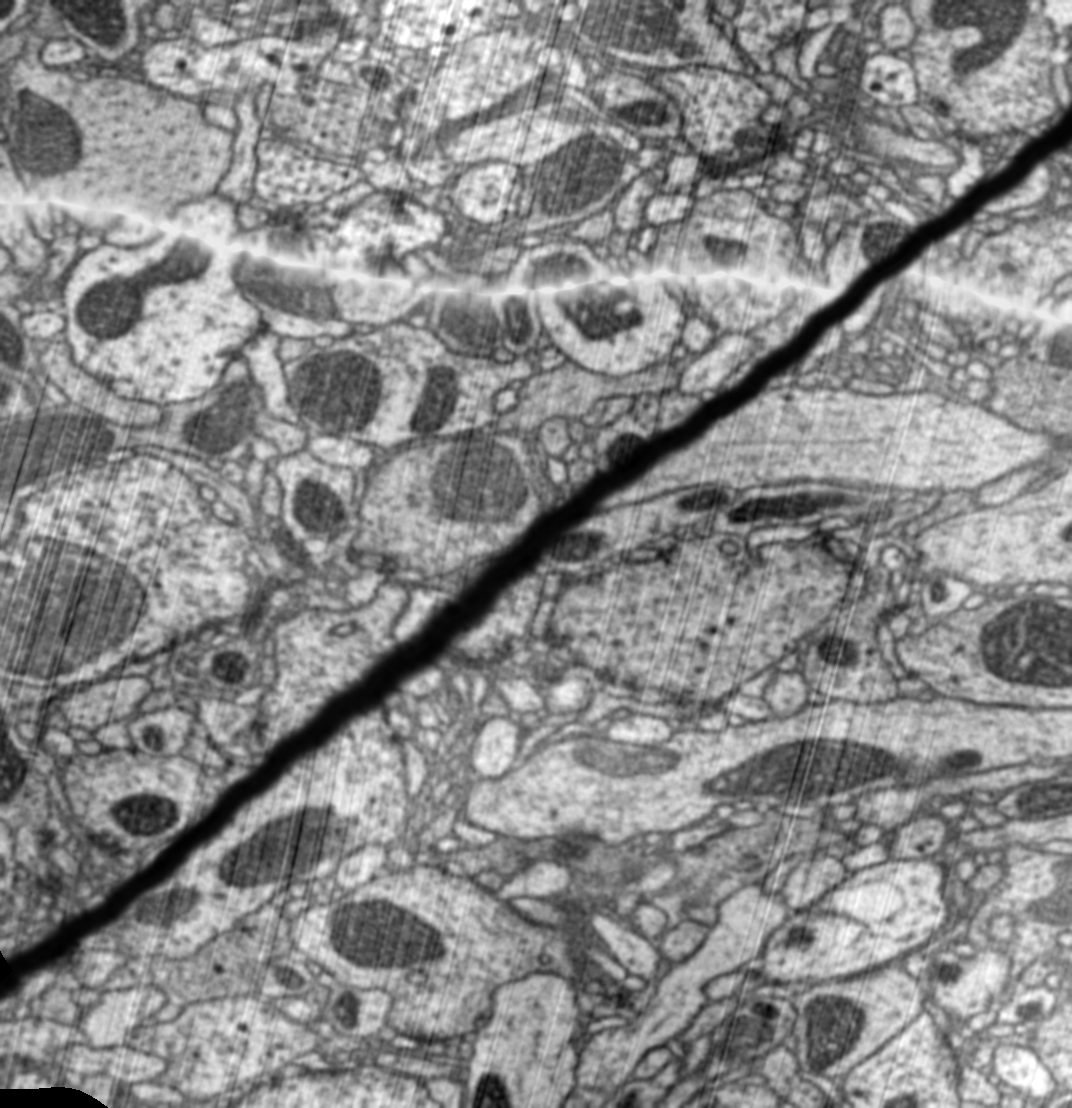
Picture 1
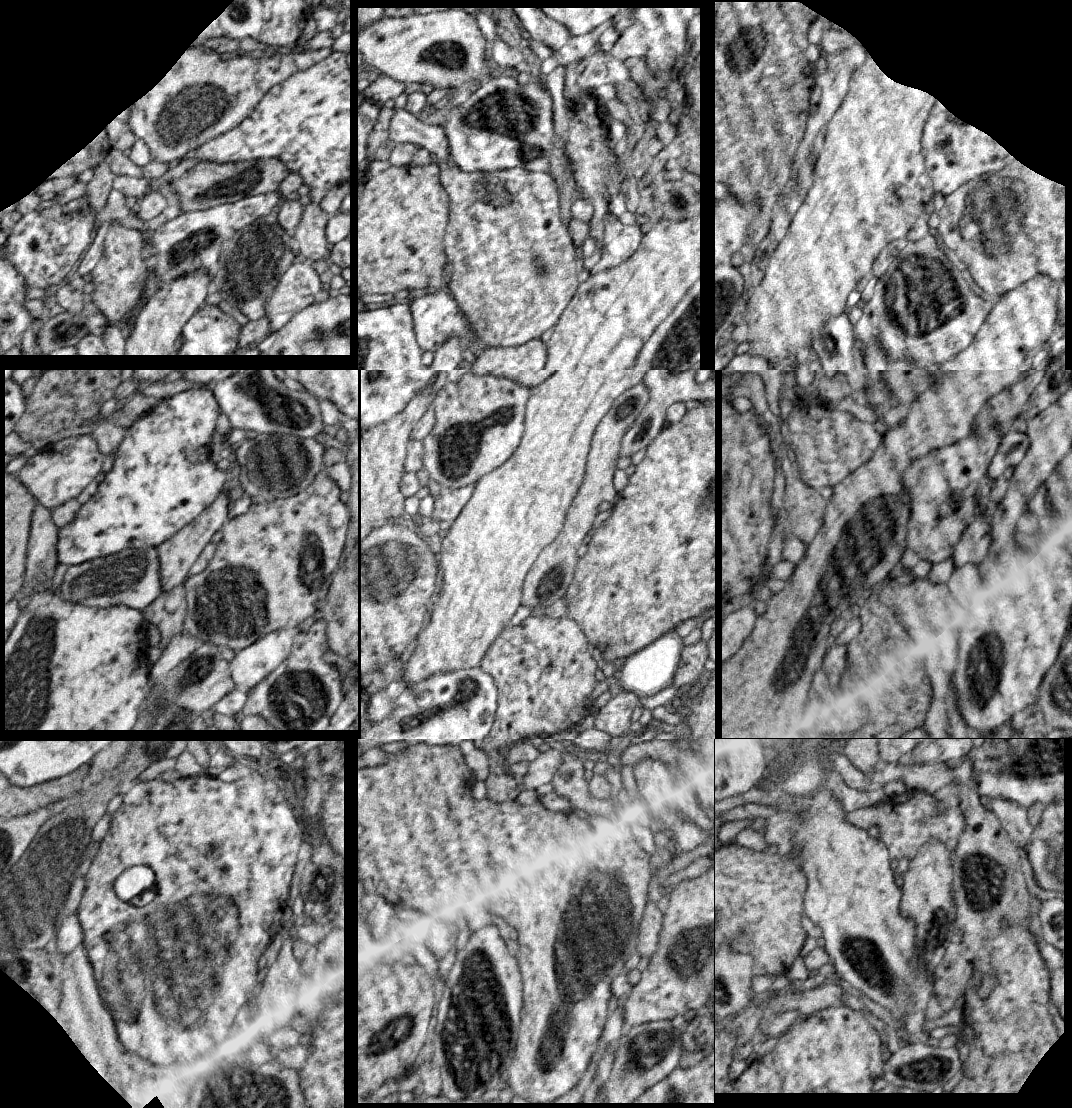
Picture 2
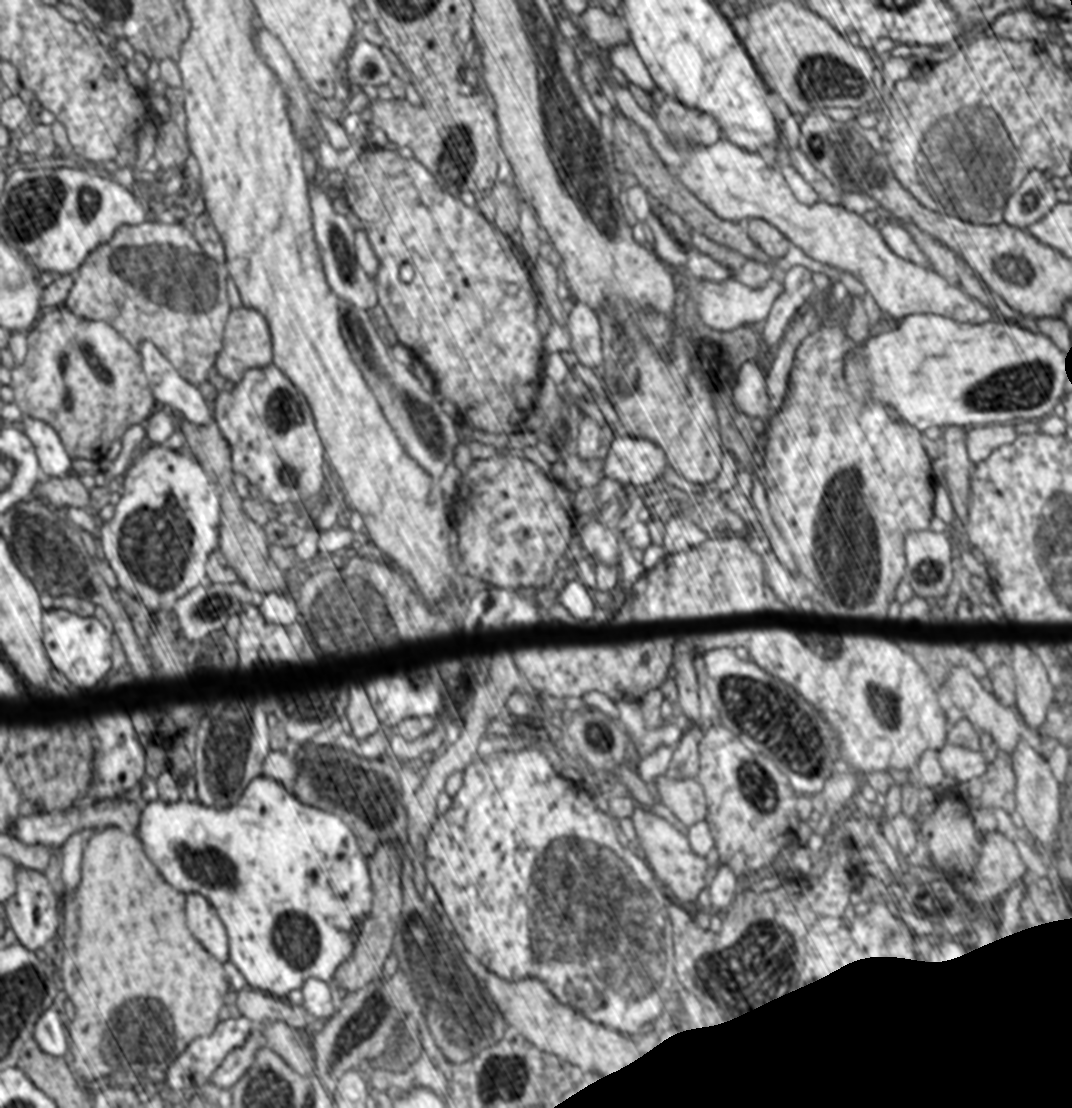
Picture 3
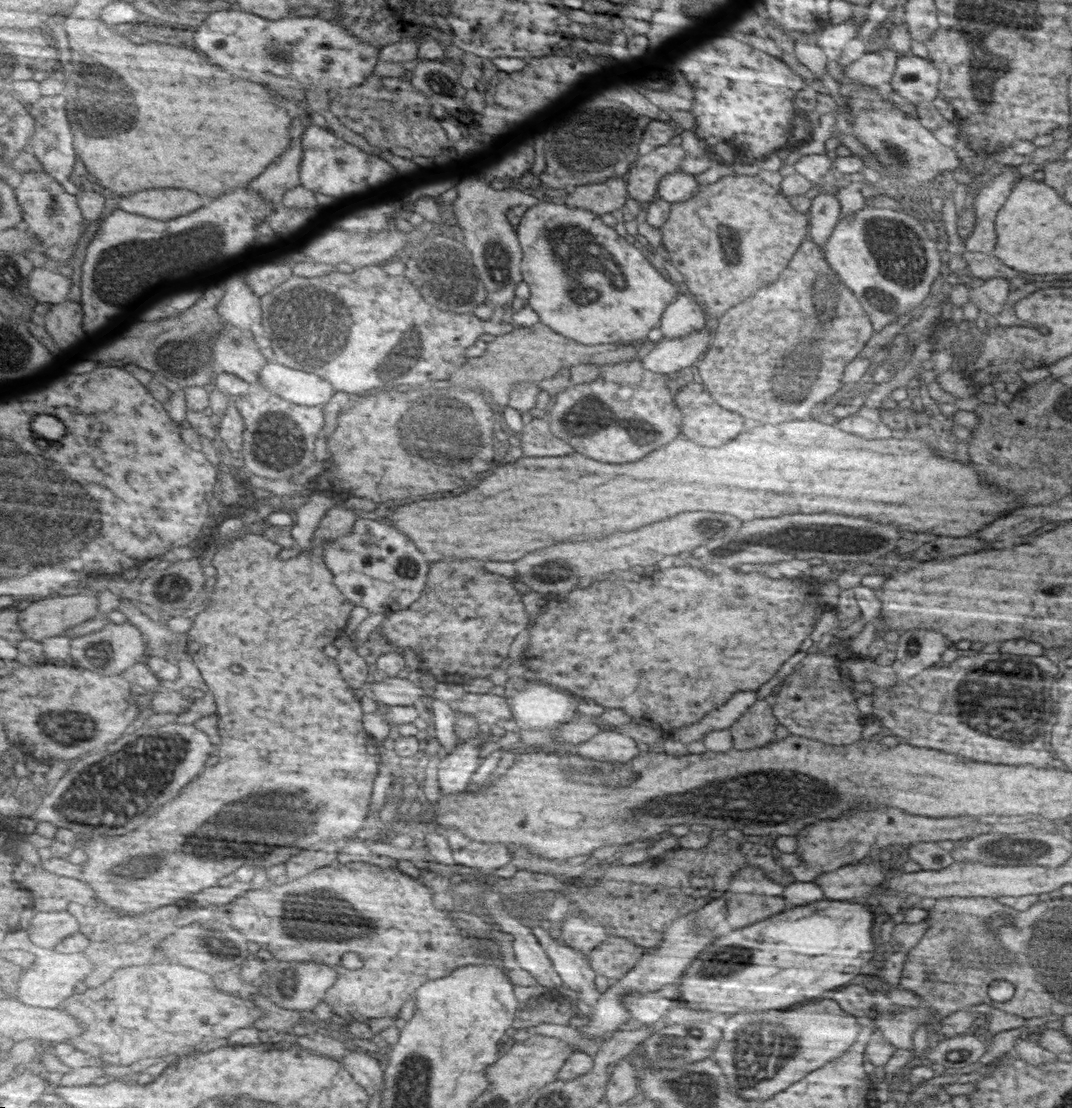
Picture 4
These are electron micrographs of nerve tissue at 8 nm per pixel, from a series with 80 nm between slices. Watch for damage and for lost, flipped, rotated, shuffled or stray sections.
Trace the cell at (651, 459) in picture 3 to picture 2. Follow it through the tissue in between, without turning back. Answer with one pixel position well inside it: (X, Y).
(654, 778)

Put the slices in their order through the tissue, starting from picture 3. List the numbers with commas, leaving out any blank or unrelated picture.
3, 1, 4, 2

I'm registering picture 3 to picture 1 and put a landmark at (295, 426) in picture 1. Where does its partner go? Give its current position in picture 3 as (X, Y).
(352, 719)

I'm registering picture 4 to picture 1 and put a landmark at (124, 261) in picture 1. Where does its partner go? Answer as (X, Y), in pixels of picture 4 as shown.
(145, 232)

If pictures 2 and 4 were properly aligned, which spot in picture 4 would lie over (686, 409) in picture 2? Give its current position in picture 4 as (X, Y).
(759, 574)

